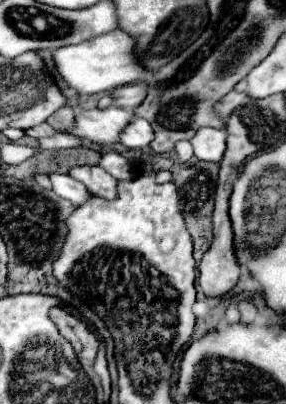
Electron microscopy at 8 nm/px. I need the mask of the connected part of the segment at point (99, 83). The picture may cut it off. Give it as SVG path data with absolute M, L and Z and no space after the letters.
M113 29L109 33L93 37L89 41L55 49L53 63L55 63L55 69L61 75L61 79L81 95L111 91L119 85L133 83L147 73L147 71L143 71L143 67L139 67L139 63L135 63L133 45L135 45L135 41L127 33L123 33L121 29Z

